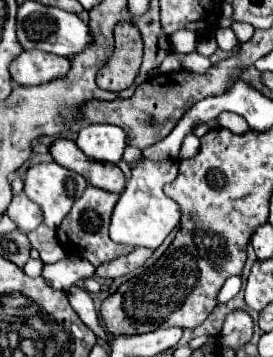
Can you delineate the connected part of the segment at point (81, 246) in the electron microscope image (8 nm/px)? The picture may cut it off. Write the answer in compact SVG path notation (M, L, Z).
M88 186L88 188L84 190L84 194L82 194L82 196L80 196L80 198L74 202L72 210L66 214L66 218L62 220L62 224L60 224L60 228L58 228L58 240L60 240L60 244L64 246L64 250L66 250L68 254L84 256L84 258L88 258L88 260L90 260L94 266L98 266L98 264L102 264L102 262L114 260L114 258L124 256L124 254L128 254L130 250L134 250L134 248L130 248L130 246L114 244L114 242L110 240L110 236L108 236L108 224L110 224L110 216L112 216L112 210L114 210L114 206L116 206L118 198L120 198L120 194L106 192L106 190L100 190L100 188L94 188L94 186Z

